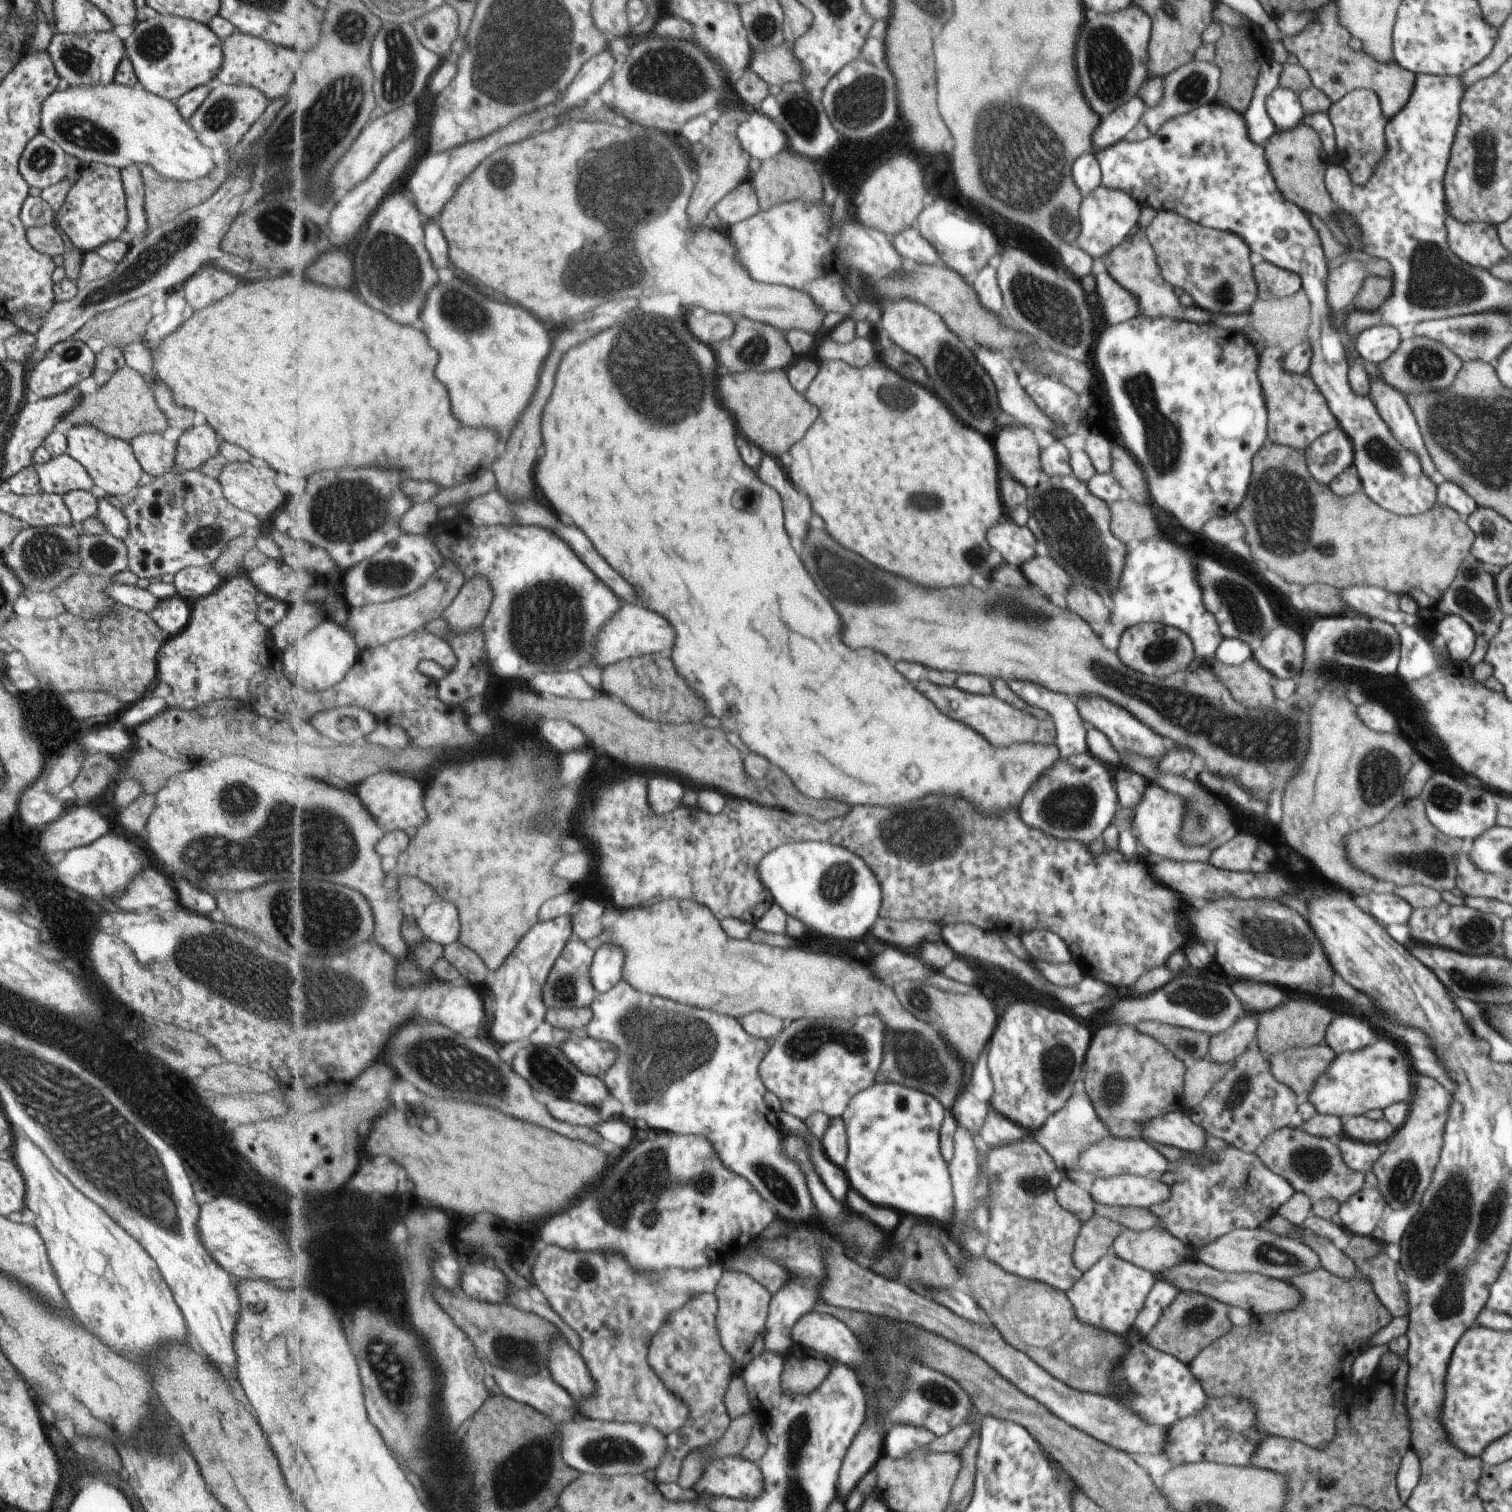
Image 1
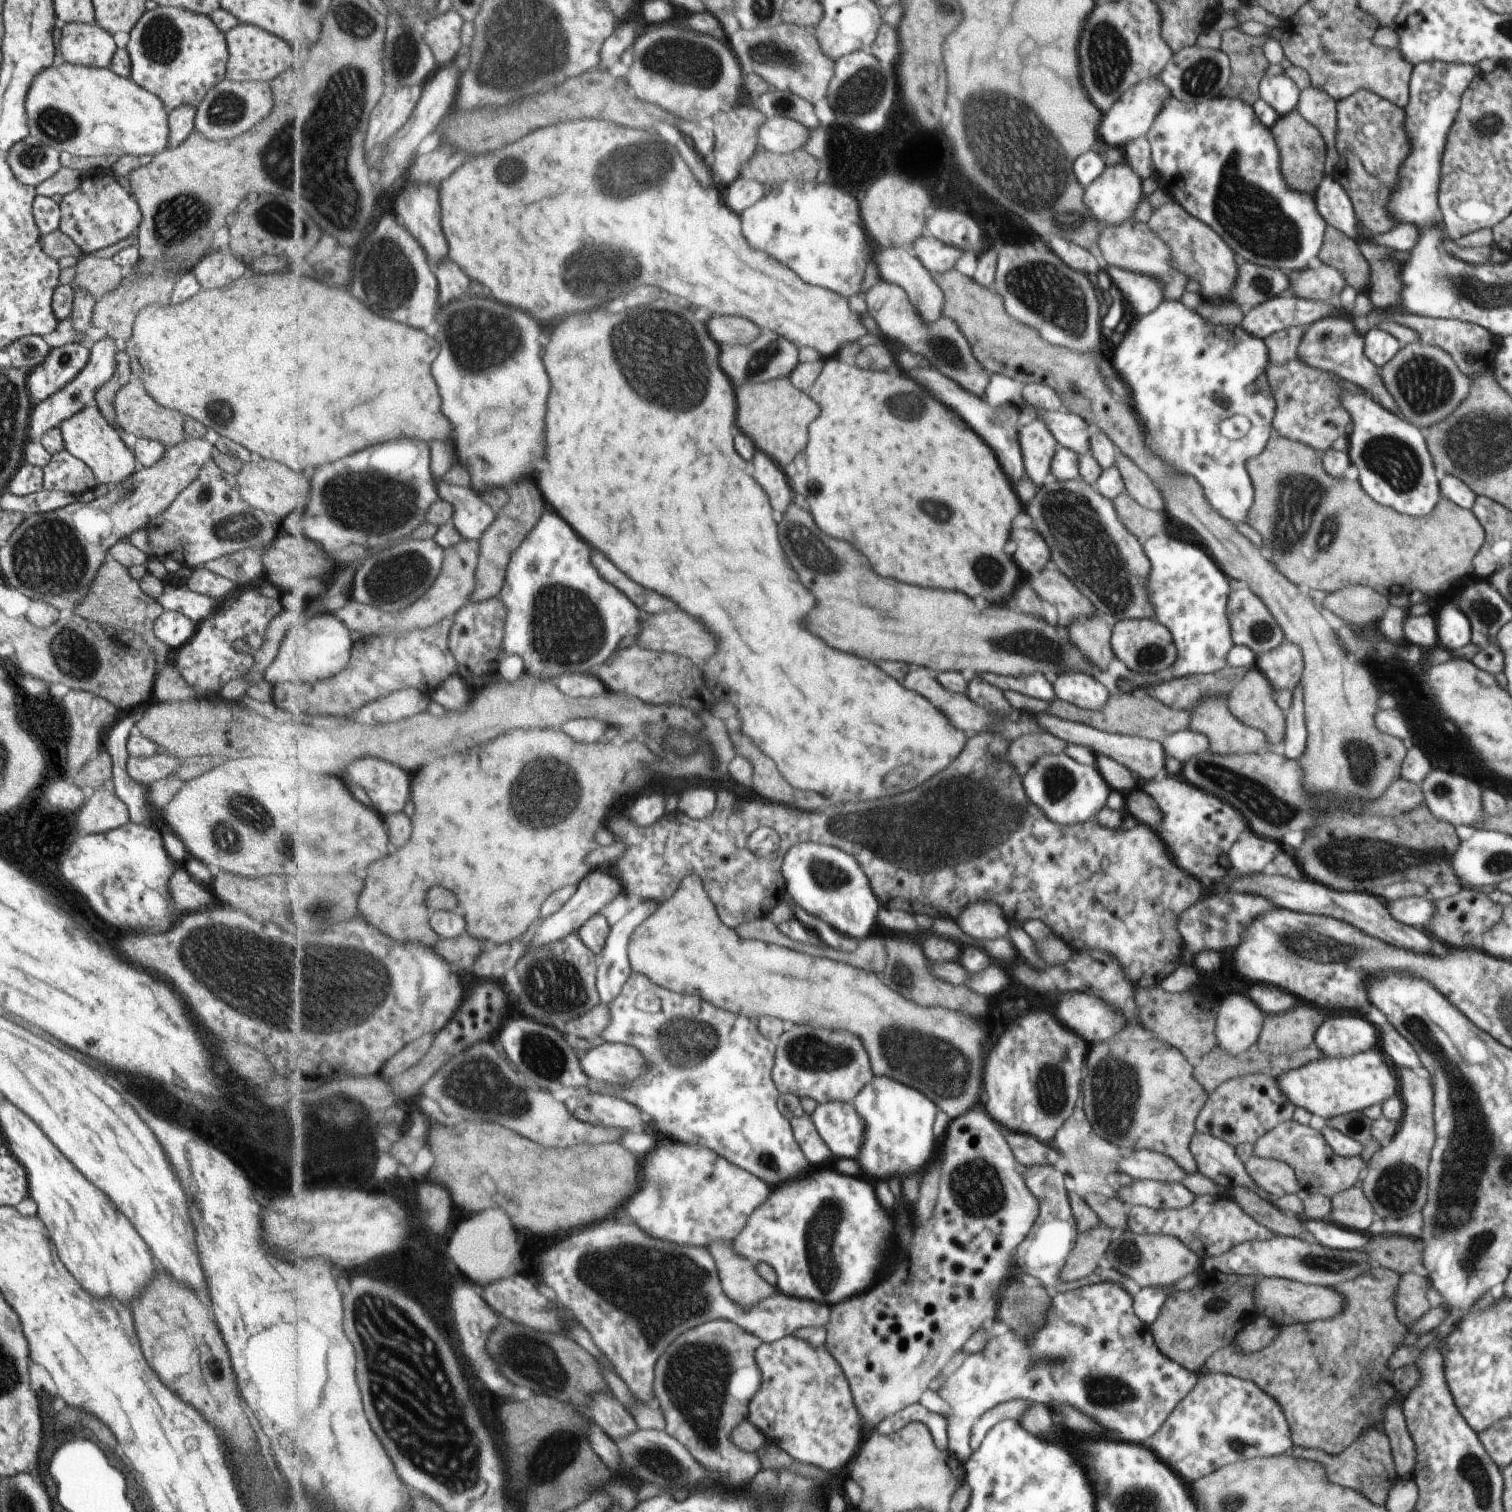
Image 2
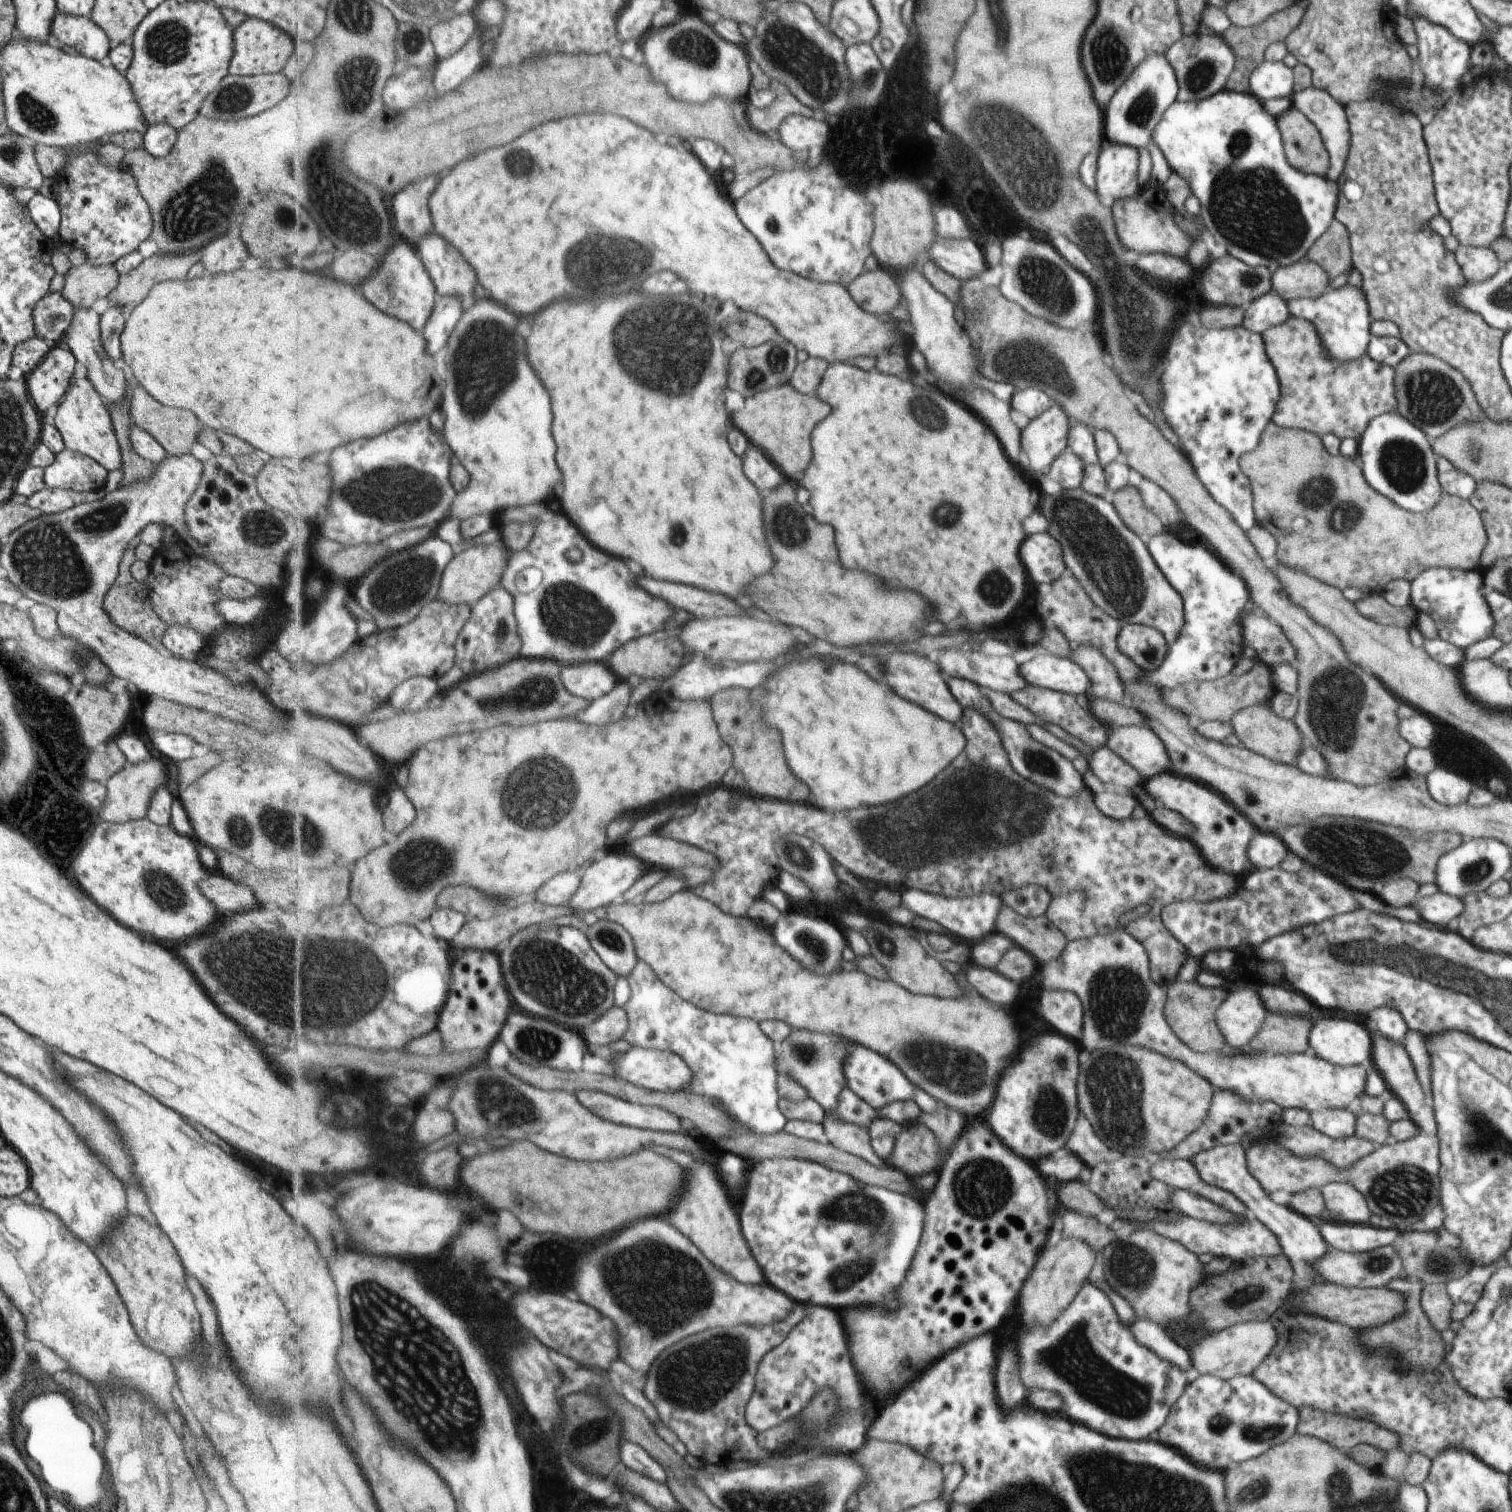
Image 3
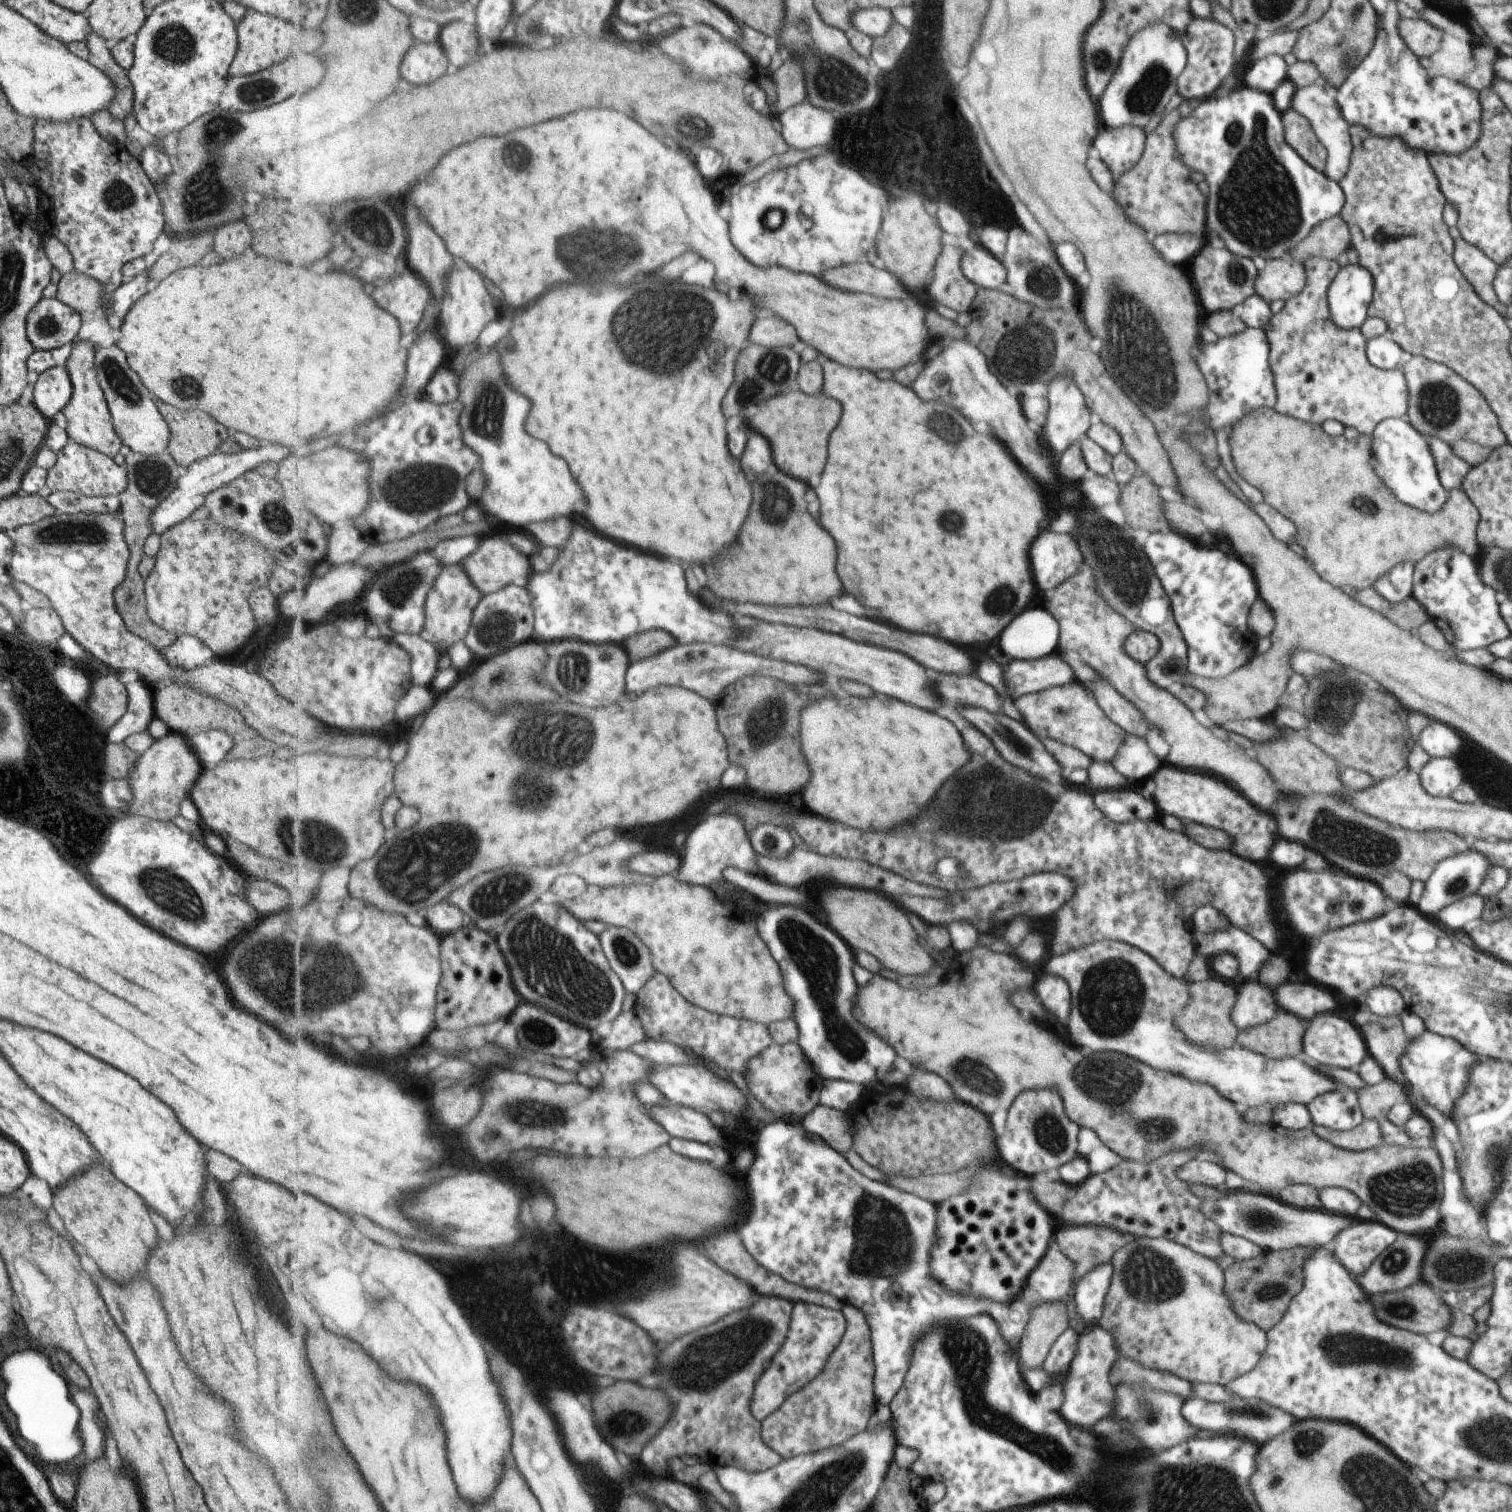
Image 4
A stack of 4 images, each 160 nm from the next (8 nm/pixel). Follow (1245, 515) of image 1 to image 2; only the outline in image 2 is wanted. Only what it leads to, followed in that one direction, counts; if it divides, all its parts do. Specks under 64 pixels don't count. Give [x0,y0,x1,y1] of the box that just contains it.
[1245,432,1484,599]

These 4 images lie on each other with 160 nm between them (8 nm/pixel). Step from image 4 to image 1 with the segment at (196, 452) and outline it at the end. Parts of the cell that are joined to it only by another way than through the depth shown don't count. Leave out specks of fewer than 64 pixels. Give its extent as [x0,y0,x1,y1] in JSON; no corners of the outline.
[60,366,169,442]

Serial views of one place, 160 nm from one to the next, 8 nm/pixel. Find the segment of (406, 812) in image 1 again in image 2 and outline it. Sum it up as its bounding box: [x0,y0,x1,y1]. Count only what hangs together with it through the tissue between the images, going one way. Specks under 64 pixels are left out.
[346,757,411,814]

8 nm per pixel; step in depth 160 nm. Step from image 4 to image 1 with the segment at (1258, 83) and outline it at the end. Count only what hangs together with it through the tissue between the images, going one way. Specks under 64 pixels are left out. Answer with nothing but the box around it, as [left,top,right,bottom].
[1264,85,1303,131]

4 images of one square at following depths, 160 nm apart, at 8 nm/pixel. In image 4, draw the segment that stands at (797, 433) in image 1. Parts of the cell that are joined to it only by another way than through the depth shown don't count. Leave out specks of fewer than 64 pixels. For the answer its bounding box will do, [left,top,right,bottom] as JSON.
[744,390,844,480]

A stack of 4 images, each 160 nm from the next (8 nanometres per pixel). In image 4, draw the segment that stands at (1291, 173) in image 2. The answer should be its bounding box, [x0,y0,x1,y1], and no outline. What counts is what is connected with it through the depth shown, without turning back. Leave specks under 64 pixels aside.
[1284,108,1327,172]

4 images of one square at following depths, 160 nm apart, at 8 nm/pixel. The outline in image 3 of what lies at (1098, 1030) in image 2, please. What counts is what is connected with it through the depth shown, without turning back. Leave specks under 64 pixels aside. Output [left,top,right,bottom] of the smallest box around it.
[1039,990,1083,1040]

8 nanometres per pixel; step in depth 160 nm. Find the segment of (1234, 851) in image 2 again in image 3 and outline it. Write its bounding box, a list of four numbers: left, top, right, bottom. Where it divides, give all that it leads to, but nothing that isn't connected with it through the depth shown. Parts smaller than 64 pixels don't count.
[1247,830,1289,868]

